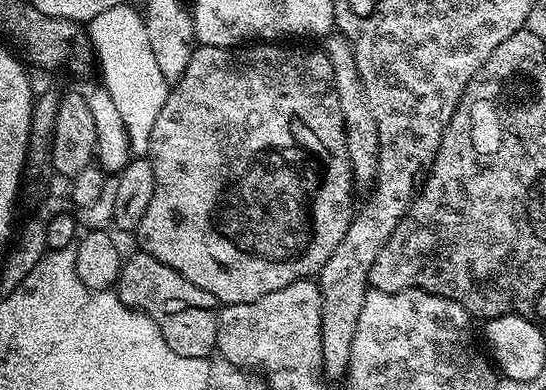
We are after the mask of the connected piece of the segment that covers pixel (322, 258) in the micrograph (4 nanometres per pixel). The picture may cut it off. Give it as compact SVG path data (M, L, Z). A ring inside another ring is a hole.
M256 41L251 45L241 45L238 47L197 46L196 51L190 57L190 65L186 65L186 73L182 73L179 83L171 84L168 96L166 97L166 105L162 105L162 113L158 113L158 121L154 121L154 129L150 129L150 133L146 136L146 143L148 143L146 158L152 162L152 168L154 169L154 198L150 200L150 206L146 208L146 214L142 216L142 221L138 221L134 232L134 238L140 242L137 243L139 250L150 253L150 257L162 261L162 265L170 265L170 269L182 273L182 277L186 277L186 281L194 281L194 285L198 285L198 289L206 289L206 293L213 295L217 304L220 305L258 301L258 297L266 297L266 293L274 293L274 289L286 289L286 285L290 285L294 281L313 278L326 265L326 261L330 261L334 249L338 249L338 241L342 241L342 237L346 237L346 229L352 223L352 216L354 214L352 191L354 192L354 184L352 182L350 161L348 160L342 113L338 109L336 91L332 88L334 73L330 69L330 57L322 49L316 48L315 51L312 47L288 46L292 45L281 45L276 41Z

